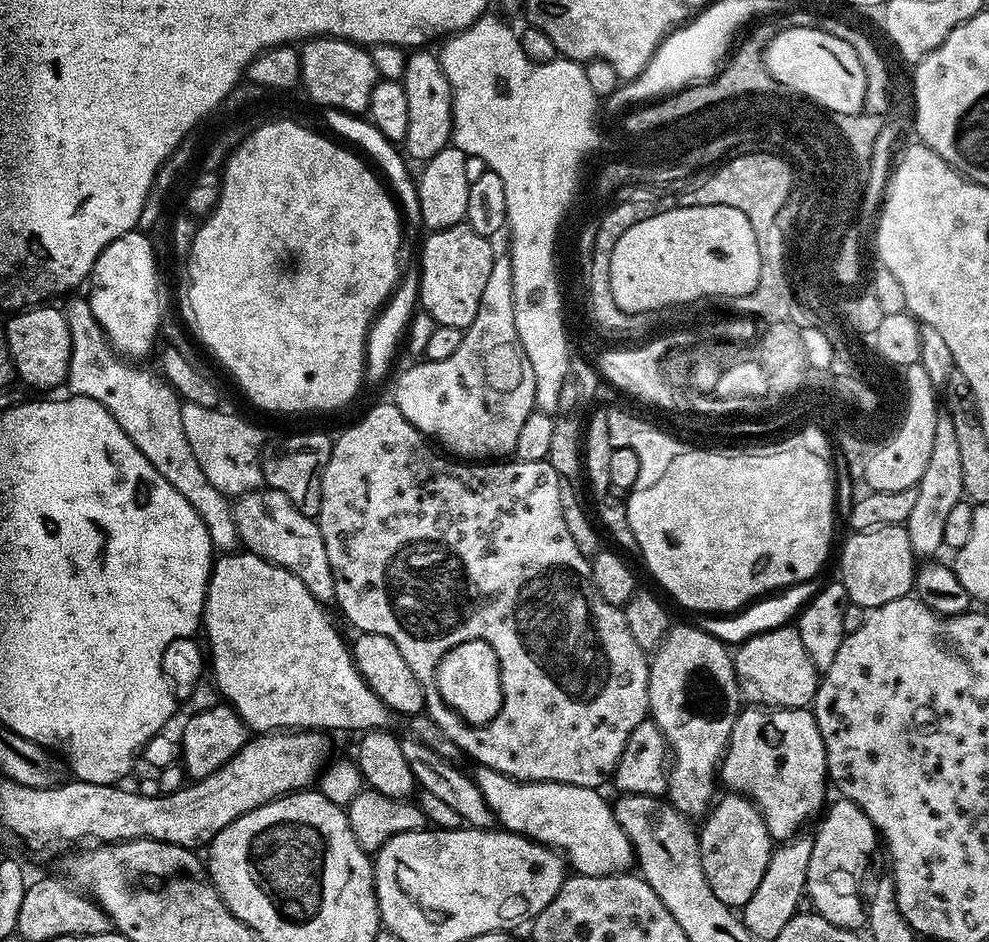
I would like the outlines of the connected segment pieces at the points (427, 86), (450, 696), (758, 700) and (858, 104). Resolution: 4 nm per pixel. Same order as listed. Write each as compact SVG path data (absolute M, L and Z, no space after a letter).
M416 50L408 56L402 81L406 90L406 110L410 113L402 148L409 161L417 162L434 158L438 150L449 147L452 139L452 87L442 70L439 55L435 51L424 51L428 50Z
M481 640L460 643L448 651L436 668L436 688L441 701L454 708L467 725L488 724L501 709L501 670L494 648Z
M781 626L769 632L750 636L735 649L736 683L745 701L756 706L777 708L808 708L816 696L818 670L802 646L802 638L795 627Z
M819 26L784 28L781 32L772 37L772 41L768 43L764 50L764 65L768 67L768 72L777 82L787 82L787 84L796 84L797 88L805 89L814 96L814 99L821 100L822 108L827 108L830 112L841 112L842 114L854 114L861 111L864 106L864 95L866 94L866 74L862 62L858 58L858 54L850 47L845 40L838 38L832 32L824 32Z

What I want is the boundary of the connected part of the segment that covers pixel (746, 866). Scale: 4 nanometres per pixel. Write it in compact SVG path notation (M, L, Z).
M724 795L728 796L722 797L721 800L719 797L711 805L710 811L703 821L705 824L699 825L700 861L702 862L704 877L708 879L708 885L714 894L714 898L718 898L718 902L722 902L727 908L740 910L743 909L746 902L750 902L754 890L758 890L760 873L764 871L765 861L774 851L774 840L768 834L768 828L762 819L761 809L747 795Z

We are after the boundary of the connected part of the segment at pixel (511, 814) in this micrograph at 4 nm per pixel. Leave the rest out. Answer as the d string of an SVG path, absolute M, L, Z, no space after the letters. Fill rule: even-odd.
M477 767L476 785L492 808L493 817L501 829L519 832L538 844L551 846L566 857L573 873L582 876L615 876L620 864L630 860L630 841L620 828L613 809L595 788L555 784L554 782L525 782L503 776L493 768Z

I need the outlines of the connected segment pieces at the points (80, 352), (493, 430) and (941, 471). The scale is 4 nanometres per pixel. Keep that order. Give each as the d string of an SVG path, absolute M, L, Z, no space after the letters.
M87 298L72 300L63 309L66 322L70 326L70 370L66 381L67 391L74 396L90 398L102 406L126 430L130 442L142 450L152 466L192 506L206 524L213 547L220 552L233 551L239 545L237 526L229 497L210 485L210 480L198 465L190 442L186 439L186 429L182 427L182 400L175 389L159 371L151 372L140 362L125 358L112 347L106 338L94 310L90 310Z
M497 255L490 266L490 278L486 281L486 290L482 290L478 314L474 314L474 322L464 329L457 352L443 362L421 359L414 364L397 378L394 403L429 441L462 460L508 458L515 453L522 425L536 408L536 387L534 366L530 366L530 358L526 358L526 350L522 350L518 326L514 326L514 266L511 255Z
M942 412L937 415L934 428L933 449L930 459L926 462L925 473L916 486L918 490L917 505L907 519L905 528L910 537L911 550L922 560L935 556L944 545L943 527L951 508L964 498L962 486L962 465L959 456L958 437L955 435L954 422L951 413Z

